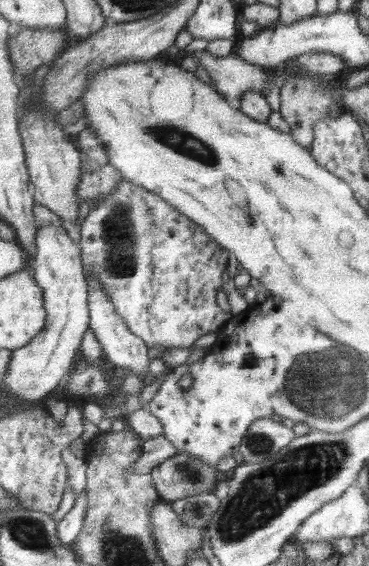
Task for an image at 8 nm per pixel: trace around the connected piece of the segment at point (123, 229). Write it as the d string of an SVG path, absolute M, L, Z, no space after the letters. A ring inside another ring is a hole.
M124 180L111 195L91 204L82 224L80 245L87 272L98 277L104 292L115 304L117 314L150 348L193 348L199 337L218 333L235 316L231 311L225 311L217 301L217 295L223 294L223 273L231 252L221 247L202 225L175 211L159 195L153 195L133 183Z

